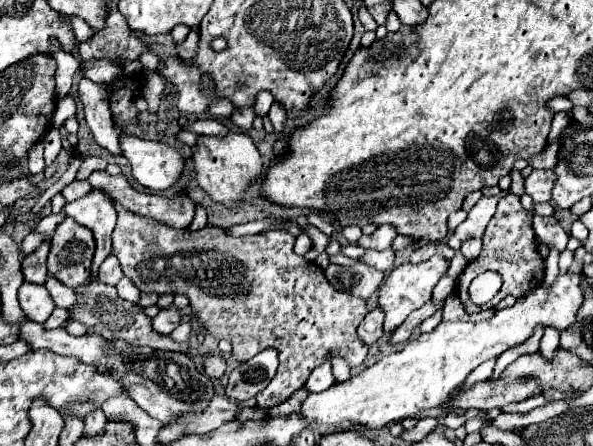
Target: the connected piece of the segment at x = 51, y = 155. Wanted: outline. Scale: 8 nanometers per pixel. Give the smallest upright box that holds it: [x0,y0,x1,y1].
[44,128,62,166]

